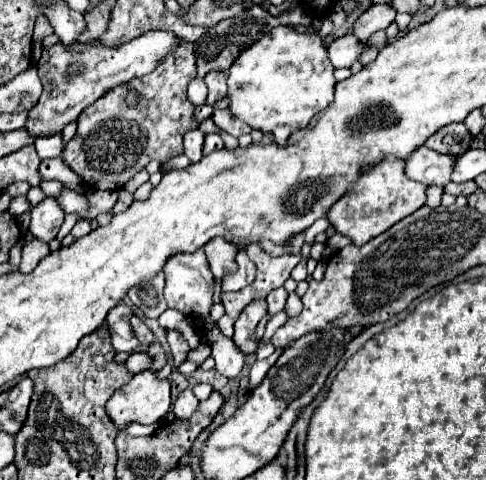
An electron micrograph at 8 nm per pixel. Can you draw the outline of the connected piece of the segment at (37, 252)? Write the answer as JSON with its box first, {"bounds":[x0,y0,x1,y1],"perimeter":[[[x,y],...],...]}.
{"bounds":[19,240,51,272],"perimeter":[[[33,240],[33,242],[25,244],[23,246],[23,260],[19,264],[19,272],[31,272],[37,266],[37,262],[41,258],[45,258],[49,252],[51,250],[47,248],[47,244],[41,244],[39,240]]]}

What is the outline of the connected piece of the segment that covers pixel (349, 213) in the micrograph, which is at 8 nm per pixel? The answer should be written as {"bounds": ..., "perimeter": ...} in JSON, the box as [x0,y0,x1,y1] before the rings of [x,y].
{"bounds":[327,156,425,246],"perimeter":[[[387,156],[373,170],[367,170],[345,196],[333,204],[327,218],[333,224],[335,232],[353,240],[355,246],[369,242],[381,232],[389,230],[395,222],[413,214],[425,204],[425,184],[415,182],[405,176],[405,160],[397,160],[395,156]]]}

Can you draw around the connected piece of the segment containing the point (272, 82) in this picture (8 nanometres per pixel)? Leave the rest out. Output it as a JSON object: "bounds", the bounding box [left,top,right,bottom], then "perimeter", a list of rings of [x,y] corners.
{"bounds":[229,26,333,146],"perimeter":[[[275,26],[257,44],[243,50],[229,68],[229,110],[251,128],[273,134],[275,142],[283,146],[295,130],[305,128],[317,112],[333,102],[333,70],[318,34],[301,33],[293,26]]]}

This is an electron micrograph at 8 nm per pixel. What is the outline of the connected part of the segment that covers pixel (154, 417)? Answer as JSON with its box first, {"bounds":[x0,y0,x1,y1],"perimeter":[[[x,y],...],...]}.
{"bounds":[107,370,171,428],"perimeter":[[[143,370],[133,380],[117,390],[107,402],[107,414],[123,428],[129,422],[157,424],[165,418],[171,404],[171,382],[159,378],[155,370]]]}

